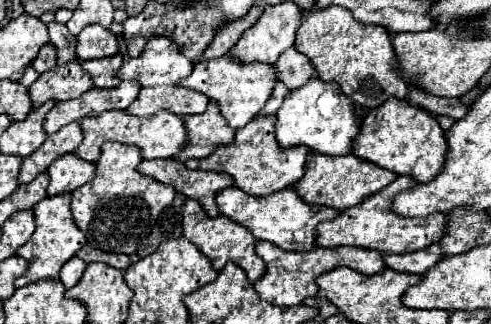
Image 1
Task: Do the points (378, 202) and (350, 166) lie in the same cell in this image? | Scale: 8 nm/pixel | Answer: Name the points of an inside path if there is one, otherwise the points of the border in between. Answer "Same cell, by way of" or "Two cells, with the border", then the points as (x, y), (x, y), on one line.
Two cells, with the border (338, 212), (358, 205), (369, 195), (378, 193), (383, 187), (387, 187), (398, 176)

